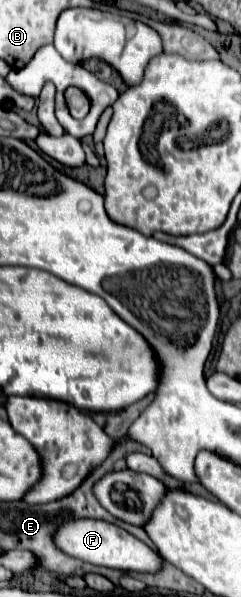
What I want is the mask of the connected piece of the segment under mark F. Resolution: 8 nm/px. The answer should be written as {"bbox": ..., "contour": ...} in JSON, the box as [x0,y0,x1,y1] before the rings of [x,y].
{"bbox":[52,518,162,572],"contour":[[[94,518],[66,520],[60,524],[60,528],[56,528],[56,532],[52,534],[52,540],[58,550],[62,550],[64,554],[68,554],[72,558],[78,558],[82,562],[90,562],[96,566],[116,568],[122,572],[130,572],[130,570],[156,572],[162,564],[162,558],[158,552],[150,550],[144,542],[140,542],[138,538],[128,534],[126,530],[114,526],[106,520],[94,520]]]}

